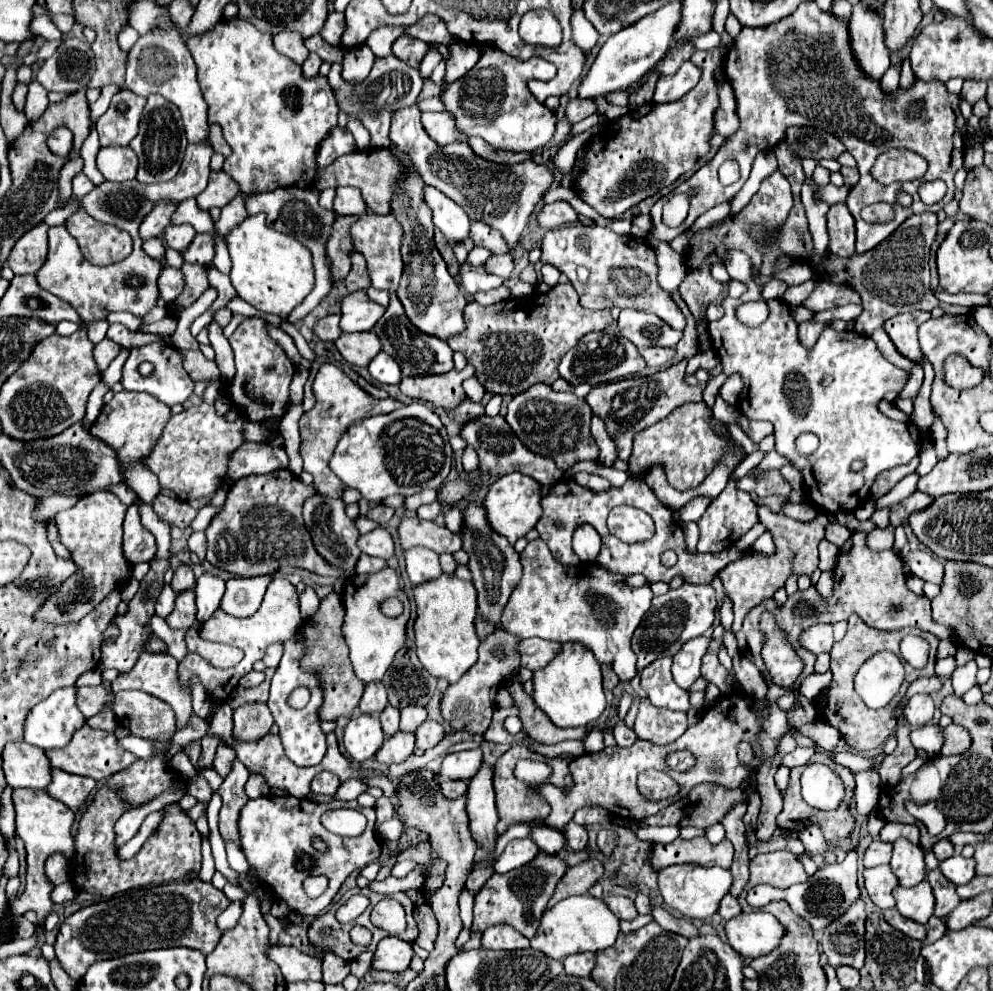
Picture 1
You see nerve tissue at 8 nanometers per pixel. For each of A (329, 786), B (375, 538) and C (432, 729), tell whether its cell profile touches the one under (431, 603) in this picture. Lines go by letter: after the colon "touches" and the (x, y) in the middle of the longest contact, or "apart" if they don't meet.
A: apart
B: apart
C: apart

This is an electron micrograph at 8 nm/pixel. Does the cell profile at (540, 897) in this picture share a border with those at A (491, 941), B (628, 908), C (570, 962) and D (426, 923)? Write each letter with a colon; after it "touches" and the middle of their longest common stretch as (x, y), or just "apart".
A: touches (508, 925)
B: apart
C: apart
D: apart

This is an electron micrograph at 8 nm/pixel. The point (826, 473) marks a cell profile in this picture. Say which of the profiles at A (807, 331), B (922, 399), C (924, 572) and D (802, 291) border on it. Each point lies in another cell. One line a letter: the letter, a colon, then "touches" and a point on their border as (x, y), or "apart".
A: touches (814, 342)
B: touches (915, 426)
C: apart
D: touches (786, 303)

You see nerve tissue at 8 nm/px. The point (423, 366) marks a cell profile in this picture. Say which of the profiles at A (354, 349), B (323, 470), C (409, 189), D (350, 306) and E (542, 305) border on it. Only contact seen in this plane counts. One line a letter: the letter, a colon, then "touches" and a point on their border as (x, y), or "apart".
A: touches (378, 339)
B: apart
C: touches (413, 323)
D: touches (379, 319)
E: touches (449, 346)

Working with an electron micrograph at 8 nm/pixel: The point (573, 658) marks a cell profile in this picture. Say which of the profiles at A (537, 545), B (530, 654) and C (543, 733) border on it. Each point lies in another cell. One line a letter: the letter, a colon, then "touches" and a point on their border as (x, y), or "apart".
A: touches (585, 647)
B: touches (552, 660)
C: touches (550, 719)

